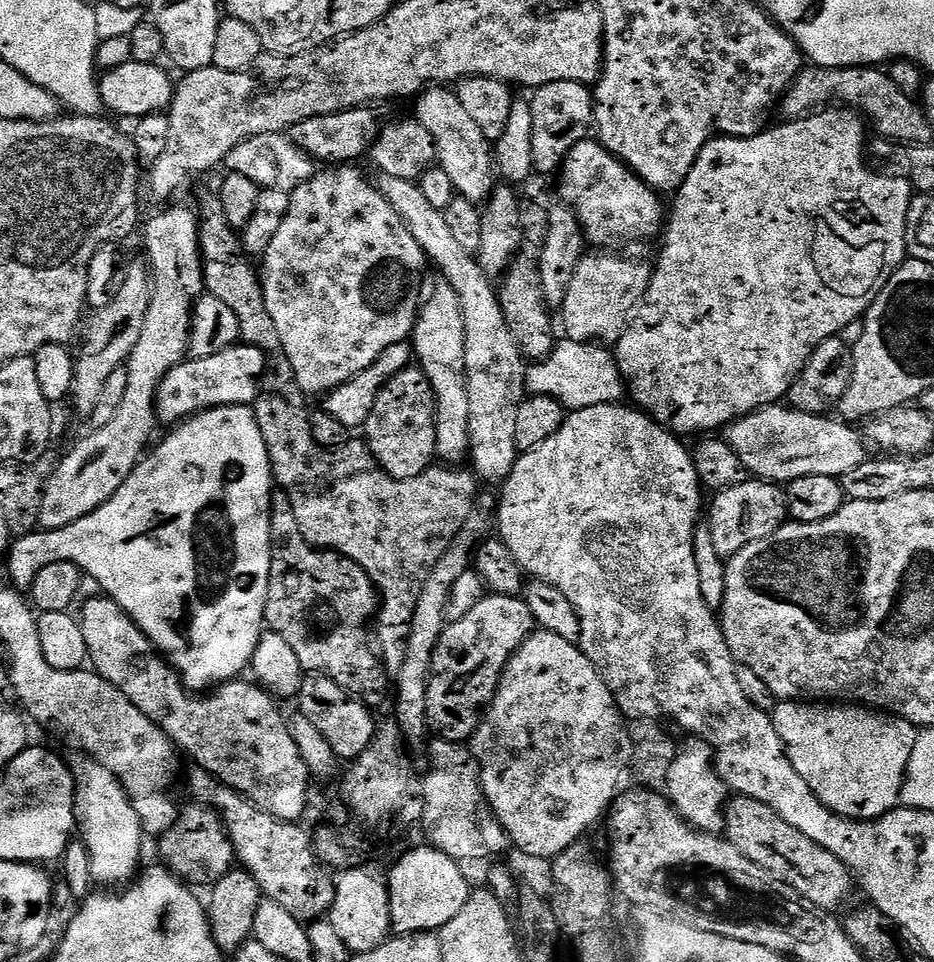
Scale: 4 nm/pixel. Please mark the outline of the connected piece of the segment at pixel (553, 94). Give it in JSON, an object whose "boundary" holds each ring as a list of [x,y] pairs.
{"boundary":[[[550,82],[531,93],[534,114],[534,166],[539,175],[559,173],[564,160],[578,146],[589,139],[594,128],[594,92],[587,84],[578,82]]]}

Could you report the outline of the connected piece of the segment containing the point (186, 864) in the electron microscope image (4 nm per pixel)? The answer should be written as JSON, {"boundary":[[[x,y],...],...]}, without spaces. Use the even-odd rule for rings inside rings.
{"boundary":[[[195,802],[189,805],[189,808],[183,809],[182,823],[159,837],[160,852],[164,855],[163,863],[185,884],[211,886],[237,867],[236,847],[227,834],[219,812]]]}

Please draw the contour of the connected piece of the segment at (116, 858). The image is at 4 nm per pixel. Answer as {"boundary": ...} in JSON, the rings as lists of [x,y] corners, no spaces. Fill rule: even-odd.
{"boundary":[[[73,759],[70,764],[72,776],[76,779],[76,819],[79,835],[92,859],[93,877],[99,883],[101,880],[104,886],[127,885],[141,867],[140,847],[146,841],[144,827],[140,825],[128,792],[118,778],[97,760],[79,759]]]}

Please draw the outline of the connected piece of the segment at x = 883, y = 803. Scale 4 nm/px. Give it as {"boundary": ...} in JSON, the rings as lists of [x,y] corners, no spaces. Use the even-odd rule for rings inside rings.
{"boundary":[[[780,702],[770,715],[793,766],[832,812],[852,820],[876,820],[901,807],[908,763],[918,735],[915,724],[906,722],[901,716],[890,716],[863,706],[845,706],[840,702]]]}

